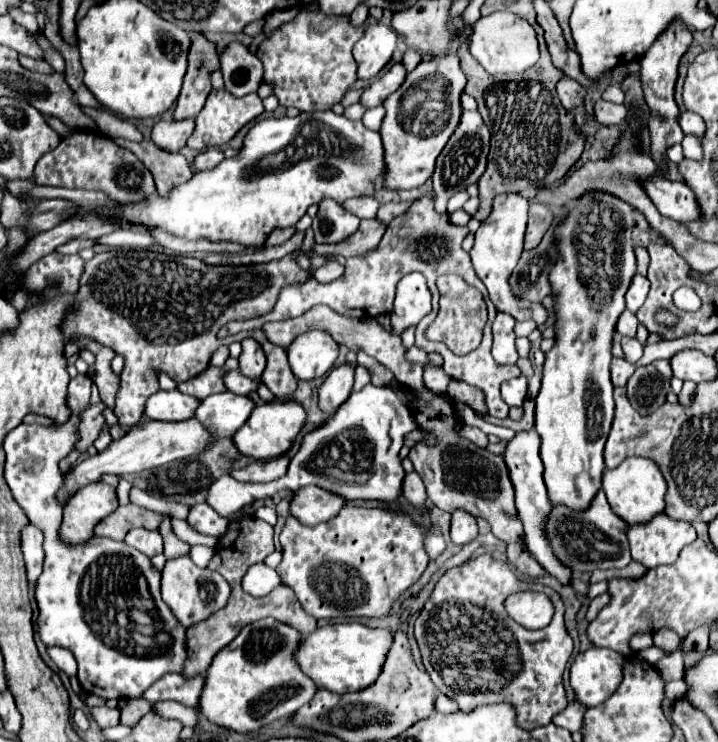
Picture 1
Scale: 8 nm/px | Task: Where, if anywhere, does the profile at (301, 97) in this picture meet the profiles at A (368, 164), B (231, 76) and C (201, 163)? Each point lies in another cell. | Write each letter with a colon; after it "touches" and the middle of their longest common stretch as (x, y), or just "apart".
A: touches (316, 110)
B: touches (262, 67)
C: apart

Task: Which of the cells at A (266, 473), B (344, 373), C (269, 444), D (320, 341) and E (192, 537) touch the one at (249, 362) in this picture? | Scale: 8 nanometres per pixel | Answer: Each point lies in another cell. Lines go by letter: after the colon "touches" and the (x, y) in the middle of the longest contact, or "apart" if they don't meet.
A: apart
B: apart
C: apart
D: apart
E: apart

